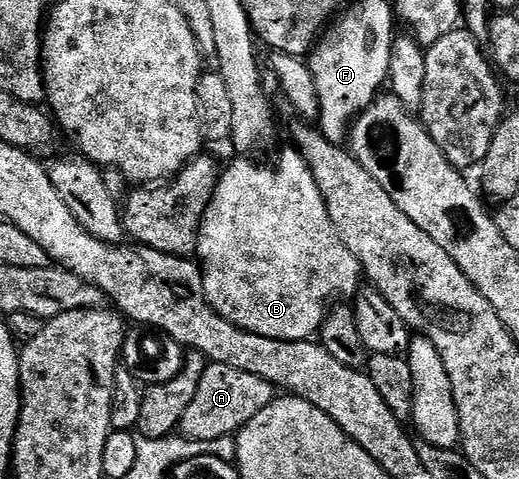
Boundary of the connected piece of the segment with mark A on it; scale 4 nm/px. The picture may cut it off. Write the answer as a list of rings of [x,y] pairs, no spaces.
[[[209,362],[196,395],[180,421],[179,434],[198,442],[212,442],[233,436],[246,426],[248,419],[256,419],[256,415],[260,415],[260,411],[264,411],[264,407],[268,407],[275,396],[274,385],[268,379],[248,375],[248,371],[239,371],[230,364]]]

